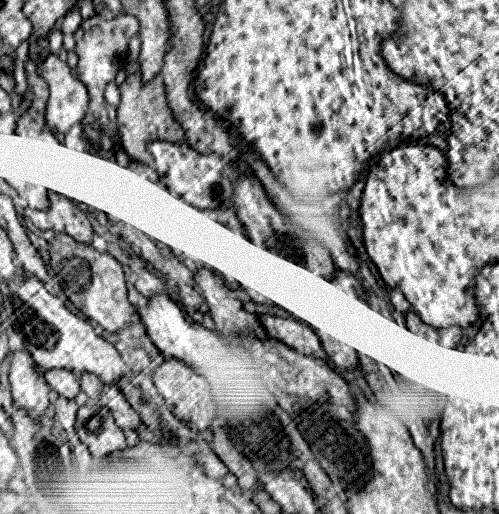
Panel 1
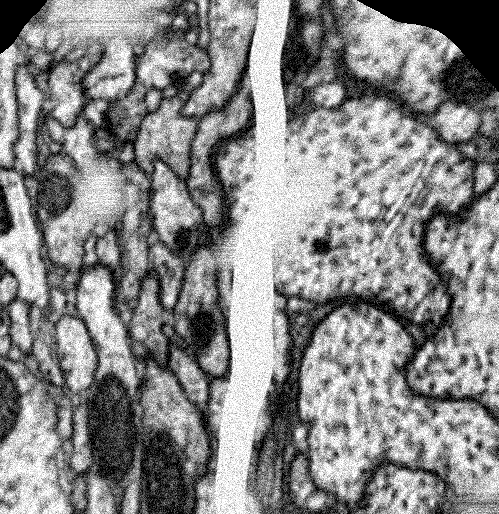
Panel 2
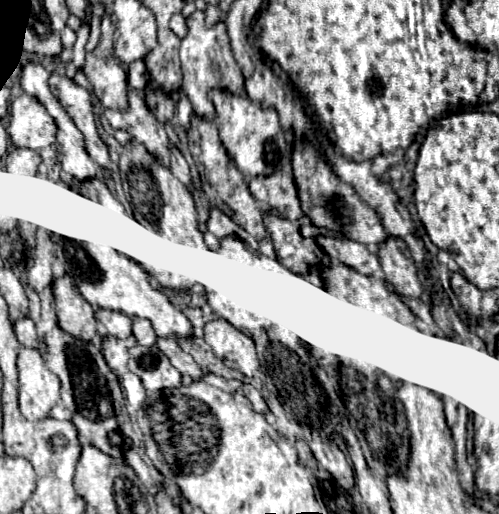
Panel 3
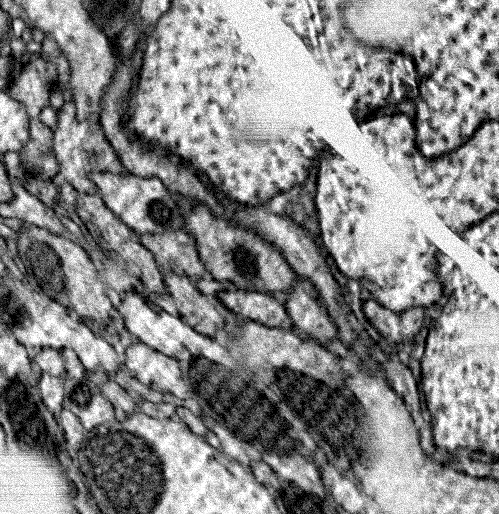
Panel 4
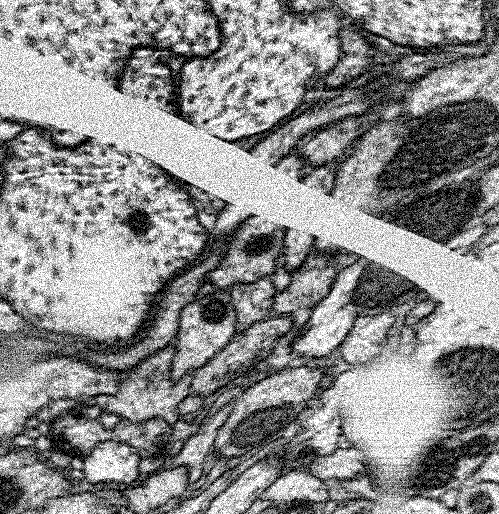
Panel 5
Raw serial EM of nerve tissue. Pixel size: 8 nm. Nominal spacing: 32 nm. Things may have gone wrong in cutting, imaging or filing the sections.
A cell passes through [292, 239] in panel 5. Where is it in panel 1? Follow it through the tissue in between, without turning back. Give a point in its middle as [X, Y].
[291, 332]

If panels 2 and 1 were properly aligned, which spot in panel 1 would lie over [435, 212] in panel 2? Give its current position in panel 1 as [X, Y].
[379, 39]

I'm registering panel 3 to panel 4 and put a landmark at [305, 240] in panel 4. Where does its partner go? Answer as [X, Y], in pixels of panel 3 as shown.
[399, 206]

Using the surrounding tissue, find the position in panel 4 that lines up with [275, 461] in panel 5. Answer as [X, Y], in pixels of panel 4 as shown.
[6, 287]

